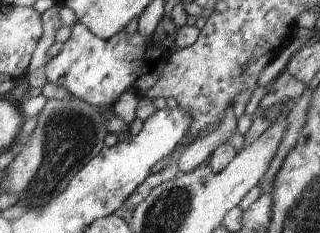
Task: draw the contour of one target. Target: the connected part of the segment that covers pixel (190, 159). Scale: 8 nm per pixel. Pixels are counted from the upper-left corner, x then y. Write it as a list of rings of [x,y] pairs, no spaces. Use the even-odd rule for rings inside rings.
[[[232,104],[225,109],[224,115],[225,118],[217,129],[211,131],[205,137],[193,141],[193,143],[188,145],[187,149],[182,151],[177,161],[179,173],[189,173],[200,166],[206,165],[215,149],[219,145],[225,144],[225,141],[233,135],[233,131],[236,131],[237,119],[234,115]]]

